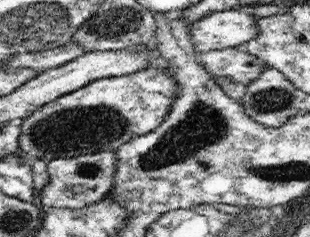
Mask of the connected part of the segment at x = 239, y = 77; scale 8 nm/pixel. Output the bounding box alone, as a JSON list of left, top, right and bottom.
[195,47,262,84]

